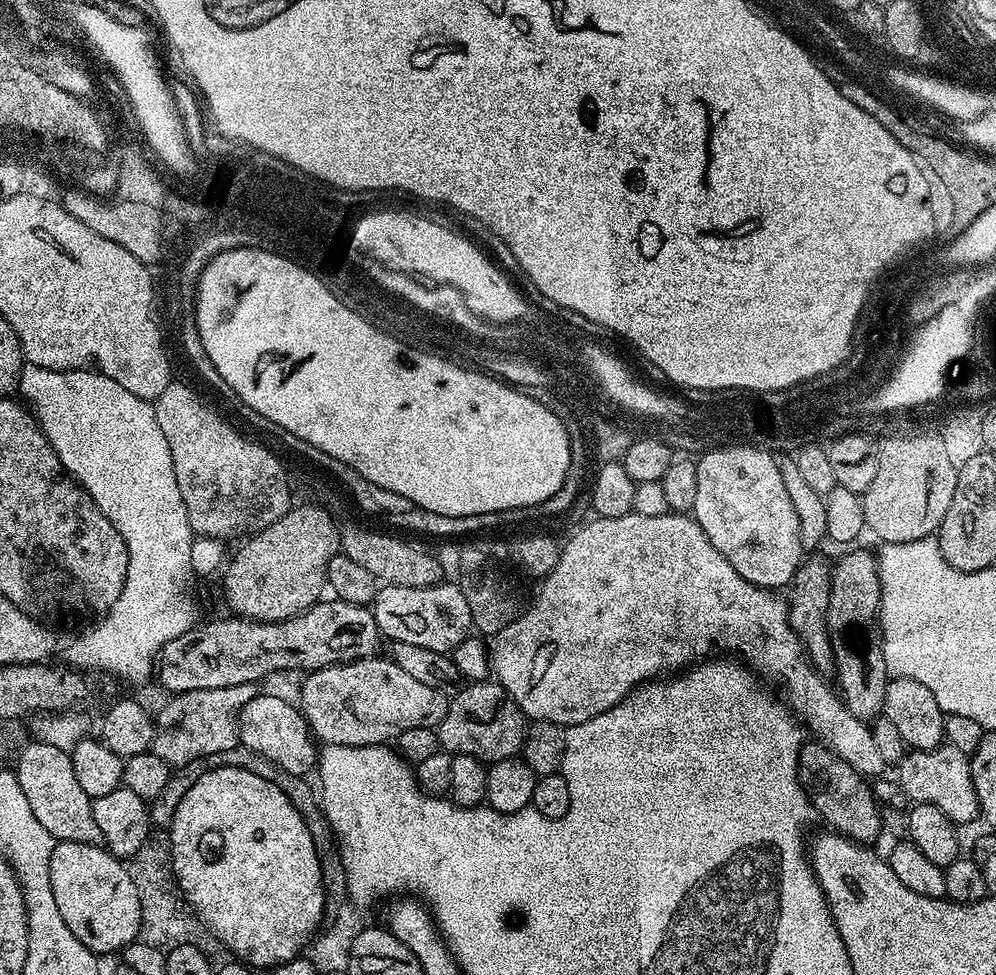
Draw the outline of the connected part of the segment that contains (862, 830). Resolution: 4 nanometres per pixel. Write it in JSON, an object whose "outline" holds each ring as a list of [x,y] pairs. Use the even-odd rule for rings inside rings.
{"outline":[[[819,742],[801,743],[800,754],[796,757],[796,769],[804,793],[810,797],[811,807],[829,824],[833,833],[853,840],[856,844],[871,845],[880,836],[880,808],[878,796],[872,793],[867,779],[861,776],[850,762],[846,762],[827,744]]]}

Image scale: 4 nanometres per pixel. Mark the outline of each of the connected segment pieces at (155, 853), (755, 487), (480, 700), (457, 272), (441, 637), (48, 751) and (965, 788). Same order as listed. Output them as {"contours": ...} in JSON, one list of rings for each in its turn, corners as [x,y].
{"contours":[[[[156,838],[149,839],[148,843],[141,846],[131,856],[126,867],[134,882],[134,890],[138,890],[138,902],[142,906],[139,934],[141,941],[163,950],[183,944],[193,944],[201,948],[209,958],[216,958],[216,955],[222,952],[220,941],[211,932],[201,927],[190,915],[185,901],[176,887],[176,877],[172,874],[170,848],[165,841],[163,844]]],[[[720,447],[705,451],[705,456],[696,460],[698,498],[694,498],[692,507],[694,519],[702,526],[706,538],[710,538],[714,550],[718,550],[718,554],[722,554],[726,562],[730,562],[730,566],[746,578],[746,582],[769,590],[787,589],[801,566],[806,550],[800,541],[798,514],[794,514],[794,505],[786,495],[777,457],[760,448]]],[[[468,682],[448,701],[442,722],[435,729],[439,747],[452,756],[473,756],[485,765],[511,760],[521,755],[529,721],[514,701],[495,682]]],[[[368,212],[360,216],[364,224],[360,228],[351,225],[351,232],[356,240],[372,252],[372,256],[380,256],[380,260],[388,260],[388,264],[396,264],[398,268],[408,268],[405,276],[419,278],[436,286],[447,286],[458,289],[464,295],[464,303],[468,309],[483,320],[493,324],[510,325],[520,322],[530,312],[529,304],[522,294],[502,278],[490,262],[486,262],[483,254],[471,244],[459,231],[447,228],[436,220],[427,220],[424,216],[415,216],[412,212]]],[[[441,582],[434,586],[415,588],[414,586],[383,585],[377,591],[370,607],[381,637],[398,643],[410,643],[426,650],[451,653],[470,635],[473,627],[470,606],[465,589],[456,584]]],[[[31,743],[17,754],[14,771],[35,817],[57,842],[103,845],[102,830],[98,830],[98,822],[94,822],[93,799],[82,790],[82,786],[78,786],[71,755],[58,746]]],[[[947,742],[930,750],[912,750],[900,761],[898,771],[900,771],[899,787],[903,788],[909,801],[938,806],[938,810],[942,810],[942,814],[946,814],[946,818],[950,818],[957,826],[968,824],[972,819],[980,816],[980,803],[978,794],[974,790],[974,778],[972,777],[972,761],[966,754],[962,754],[962,750],[954,750],[954,746],[950,746]]]]}

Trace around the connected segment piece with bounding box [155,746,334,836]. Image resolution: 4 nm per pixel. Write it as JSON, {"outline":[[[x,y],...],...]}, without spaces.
{"outline":[[[237,746],[235,748],[231,748],[230,750],[222,750],[218,754],[206,754],[202,758],[194,758],[190,762],[179,765],[179,767],[177,767],[175,771],[171,773],[171,776],[166,782],[166,786],[163,787],[162,792],[155,798],[155,803],[157,805],[175,805],[176,801],[181,800],[182,797],[184,797],[184,795],[186,794],[186,790],[190,790],[190,786],[199,778],[199,776],[201,776],[202,774],[206,774],[207,772],[209,772],[210,770],[214,770],[215,768],[241,768],[242,770],[250,770],[250,774],[258,774],[258,778],[266,778],[266,782],[274,782],[274,786],[278,786],[278,790],[282,790],[282,794],[286,794],[286,798],[290,798],[290,802],[294,806],[294,810],[298,810],[298,814],[300,816],[308,816],[306,824],[312,824],[312,829],[310,830],[310,832],[316,832],[316,836],[334,835],[333,832],[324,832],[324,827],[329,824],[328,817],[324,815],[322,811],[321,801],[318,799],[317,793],[314,791],[314,788],[314,793],[312,793],[311,786],[307,784],[309,781],[305,779],[305,777],[290,774],[286,770],[282,770],[278,766],[274,766],[274,762],[270,762],[266,758],[262,758],[262,754],[258,754],[254,750],[250,750],[249,748],[243,746]]]}

